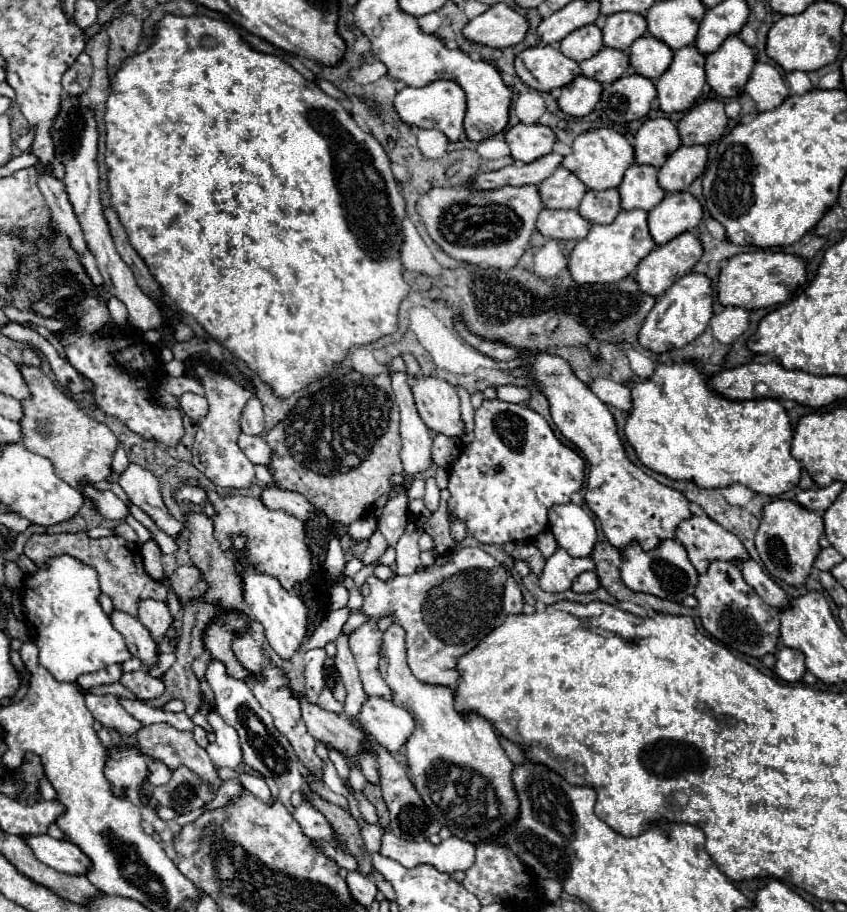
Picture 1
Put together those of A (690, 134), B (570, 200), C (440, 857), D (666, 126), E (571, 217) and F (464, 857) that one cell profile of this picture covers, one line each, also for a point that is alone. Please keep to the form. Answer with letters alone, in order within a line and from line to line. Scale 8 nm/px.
A
B
C F
D
E

